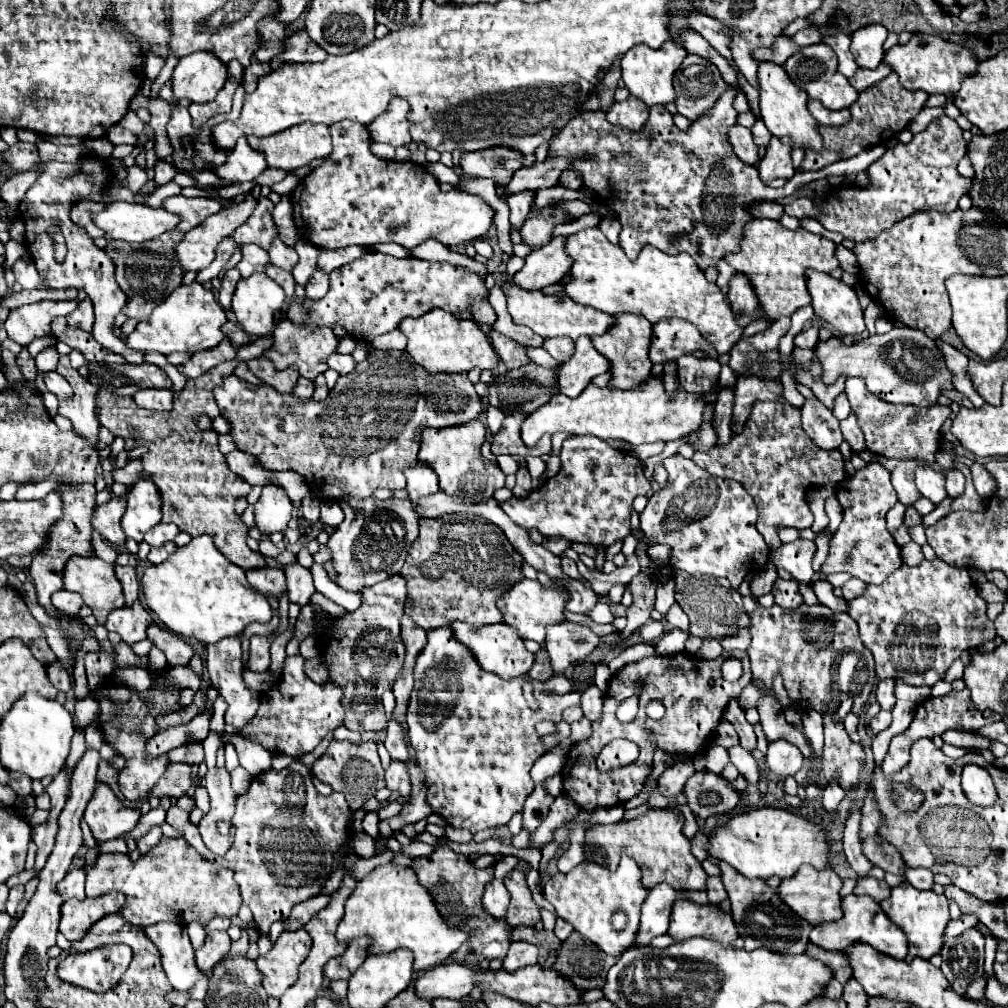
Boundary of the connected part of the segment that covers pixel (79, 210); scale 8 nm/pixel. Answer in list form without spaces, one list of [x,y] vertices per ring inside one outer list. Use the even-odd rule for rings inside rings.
[[[77,203],[71,211],[71,219],[85,227],[87,233],[91,233],[91,237],[103,237],[103,229],[99,229],[93,221],[91,221],[91,213],[99,213],[99,209],[103,209],[103,203]]]

